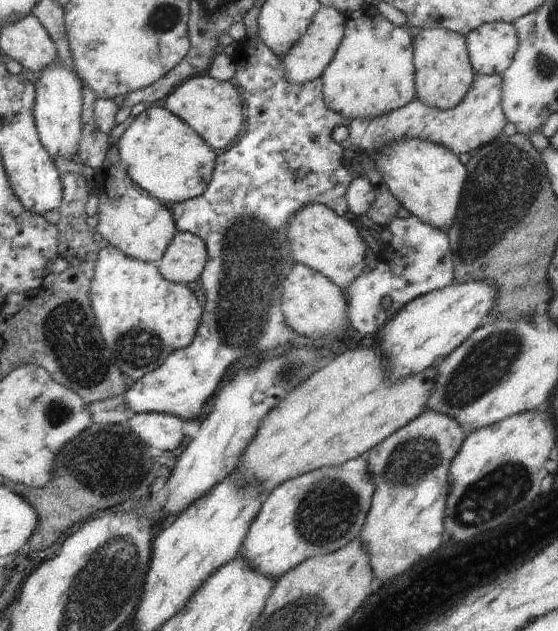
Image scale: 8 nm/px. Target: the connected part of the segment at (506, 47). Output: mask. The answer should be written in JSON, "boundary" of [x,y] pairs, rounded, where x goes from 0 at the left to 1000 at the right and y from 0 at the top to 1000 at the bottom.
{"boundary":[[[869,36],[832,57],[841,101],[860,119],[896,119],[927,79],[927,54],[918,38]]]}

